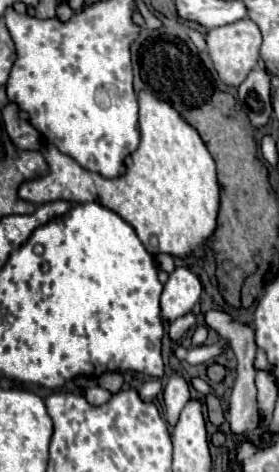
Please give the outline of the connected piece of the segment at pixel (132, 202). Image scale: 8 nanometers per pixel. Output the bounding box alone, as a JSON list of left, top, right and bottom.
[19,91,219,257]

